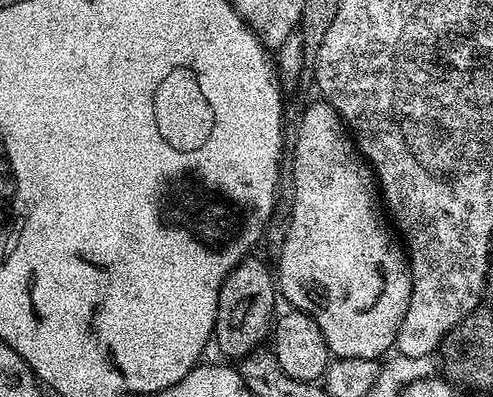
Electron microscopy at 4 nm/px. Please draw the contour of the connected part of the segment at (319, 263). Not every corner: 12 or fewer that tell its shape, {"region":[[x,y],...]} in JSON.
{"region":[[332,105],[290,152],[279,295],[333,357],[395,345],[412,272]]}

